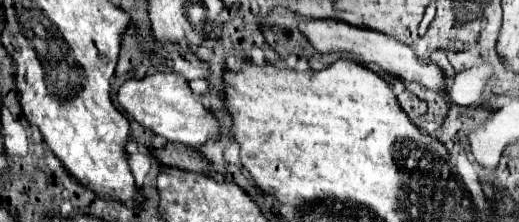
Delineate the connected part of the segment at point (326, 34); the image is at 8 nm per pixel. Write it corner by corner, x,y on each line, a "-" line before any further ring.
316,19
316,21
304,23
300,27
300,31
310,39
312,47
320,53
350,53
350,55
362,59
364,63
376,63
384,73
388,73
392,77
398,77
404,81
416,81
416,83
424,85
426,89
438,93
440,97
446,95
444,71
434,61
420,61
414,55
412,47
396,41
394,37
388,37
384,33
370,31
370,29
360,29
360,27
354,27
350,23
336,21
336,19

